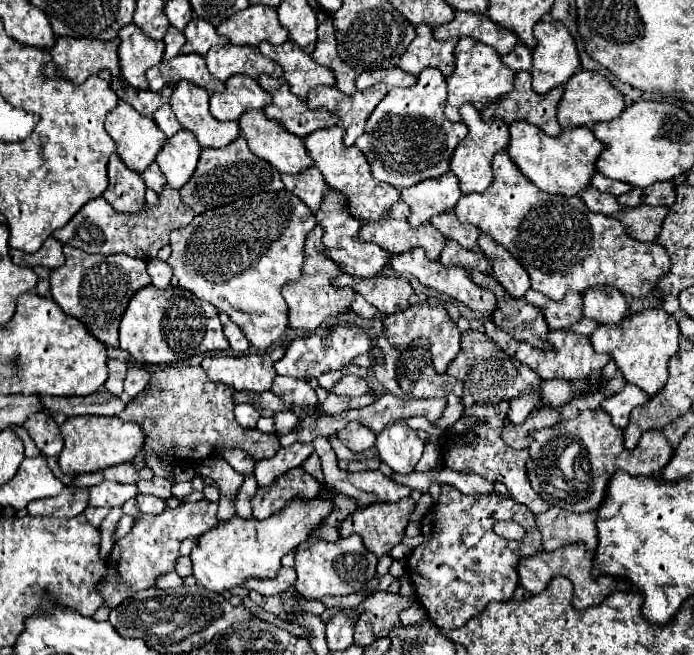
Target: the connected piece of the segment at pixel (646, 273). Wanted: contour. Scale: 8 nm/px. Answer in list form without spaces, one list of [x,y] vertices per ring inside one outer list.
[[[504,150],[496,152],[492,160],[492,170],[492,186],[480,194],[464,194],[454,212],[460,222],[472,222],[484,234],[490,234],[498,244],[502,244],[524,266],[532,280],[532,288],[546,294],[548,298],[562,300],[564,294],[570,290],[586,292],[588,288],[598,284],[614,286],[626,296],[642,298],[650,290],[654,290],[656,280],[668,270],[668,252],[662,246],[658,246],[656,242],[632,240],[616,218],[590,212],[578,196],[560,196],[540,190],[528,178],[524,178],[520,170],[516,170],[516,164]]]

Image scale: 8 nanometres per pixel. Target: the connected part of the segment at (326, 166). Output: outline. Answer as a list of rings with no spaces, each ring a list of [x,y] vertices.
[[[334,126],[334,128],[316,130],[316,132],[308,134],[306,138],[302,138],[302,142],[304,142],[310,158],[314,160],[316,168],[322,172],[326,184],[330,188],[340,190],[346,196],[346,212],[348,214],[352,214],[358,220],[384,218],[386,210],[398,202],[400,192],[394,186],[376,182],[368,170],[368,162],[366,162],[364,154],[356,146],[350,146],[350,148],[344,146],[342,138],[344,138],[344,128]]]

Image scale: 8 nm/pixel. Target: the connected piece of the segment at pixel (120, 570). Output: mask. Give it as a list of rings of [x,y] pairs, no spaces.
[[[200,500],[200,502],[186,502],[174,510],[166,508],[162,514],[156,514],[156,516],[142,514],[138,520],[134,520],[132,530],[124,538],[120,538],[110,552],[108,576],[100,586],[104,602],[110,608],[116,608],[132,594],[152,588],[160,574],[174,570],[180,542],[184,538],[200,536],[206,530],[210,530],[212,526],[216,526],[218,524],[216,510],[218,510],[218,502]]]

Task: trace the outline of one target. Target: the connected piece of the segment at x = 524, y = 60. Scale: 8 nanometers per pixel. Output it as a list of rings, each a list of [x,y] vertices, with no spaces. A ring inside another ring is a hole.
[[[516,44],[516,48],[512,52],[508,52],[502,60],[514,72],[530,70],[530,66],[532,66],[532,50],[528,50],[528,46],[524,46],[524,44]]]

